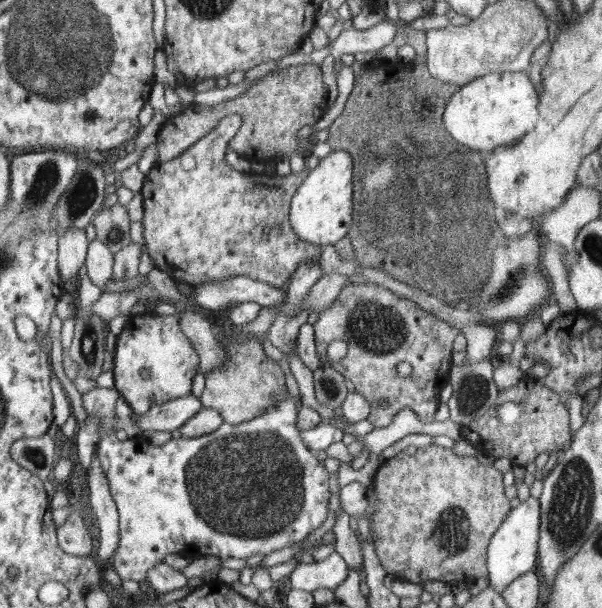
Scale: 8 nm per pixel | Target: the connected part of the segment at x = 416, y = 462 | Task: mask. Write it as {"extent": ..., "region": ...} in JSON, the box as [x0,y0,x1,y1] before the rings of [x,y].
{"extent":[369,443,511,584],"region":[[[432,443],[417,448],[414,454],[403,450],[388,459],[376,471],[369,488],[377,501],[370,536],[386,573],[414,584],[428,580],[457,583],[465,578],[488,576],[488,547],[498,526],[502,526],[511,512],[510,500],[504,496],[502,474],[493,465],[482,464],[474,456],[456,458],[454,451]]]}

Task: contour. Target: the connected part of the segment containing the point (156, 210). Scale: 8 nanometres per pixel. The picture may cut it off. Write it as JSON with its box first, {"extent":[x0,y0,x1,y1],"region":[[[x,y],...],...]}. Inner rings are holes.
{"extent":[140,114,323,289],"region":[[[240,114],[225,116],[194,146],[168,162],[155,162],[145,176],[143,187],[140,189],[144,198],[144,214],[141,221],[144,227],[144,246],[155,269],[166,272],[176,283],[198,287],[207,283],[224,283],[235,279],[236,276],[249,276],[252,280],[259,280],[282,289],[289,278],[298,271],[300,264],[320,260],[323,246],[312,245],[300,239],[290,224],[292,199],[311,171],[304,168],[299,174],[290,173],[286,178],[278,178],[278,204],[266,204],[264,208],[262,198],[266,198],[264,194],[268,194],[268,188],[246,186],[246,174],[236,172],[230,166],[220,166],[226,164],[226,146],[230,138],[240,131],[242,118]],[[282,220],[286,220],[286,232],[270,232],[266,238],[264,226],[270,222],[278,224]]]}

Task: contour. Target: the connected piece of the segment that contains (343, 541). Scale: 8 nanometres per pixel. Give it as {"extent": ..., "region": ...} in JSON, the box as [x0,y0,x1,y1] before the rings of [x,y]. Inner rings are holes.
{"extent":[331,486,363,574],"region":[[[340,486],[338,491],[332,496],[331,509],[336,512],[336,522],[332,530],[336,535],[335,538],[335,551],[343,556],[346,564],[354,570],[358,570],[360,574],[362,570],[363,559],[360,553],[360,543],[354,531],[350,529],[350,516],[346,514],[339,504]]]}

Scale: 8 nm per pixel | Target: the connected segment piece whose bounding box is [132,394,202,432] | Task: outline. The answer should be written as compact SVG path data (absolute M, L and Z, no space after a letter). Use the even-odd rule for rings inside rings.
M192 394L192 396L172 399L163 405L152 404L148 414L132 413L132 420L136 422L134 426L138 426L141 432L144 430L172 432L194 417L194 414L198 413L201 408L200 398Z

